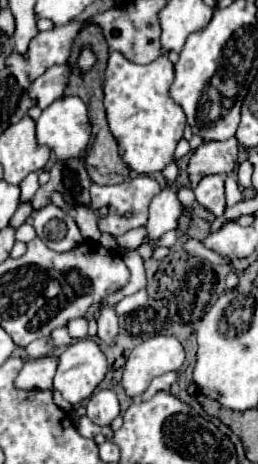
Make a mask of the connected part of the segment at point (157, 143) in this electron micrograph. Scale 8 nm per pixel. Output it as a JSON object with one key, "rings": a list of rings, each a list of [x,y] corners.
{"rings":[[[110,52],[104,82],[106,116],[124,162],[138,174],[164,170],[166,164],[174,160],[174,148],[182,140],[186,116],[168,96],[172,82],[174,64],[166,54],[156,58],[152,64],[142,66],[126,60],[120,52]]]}

